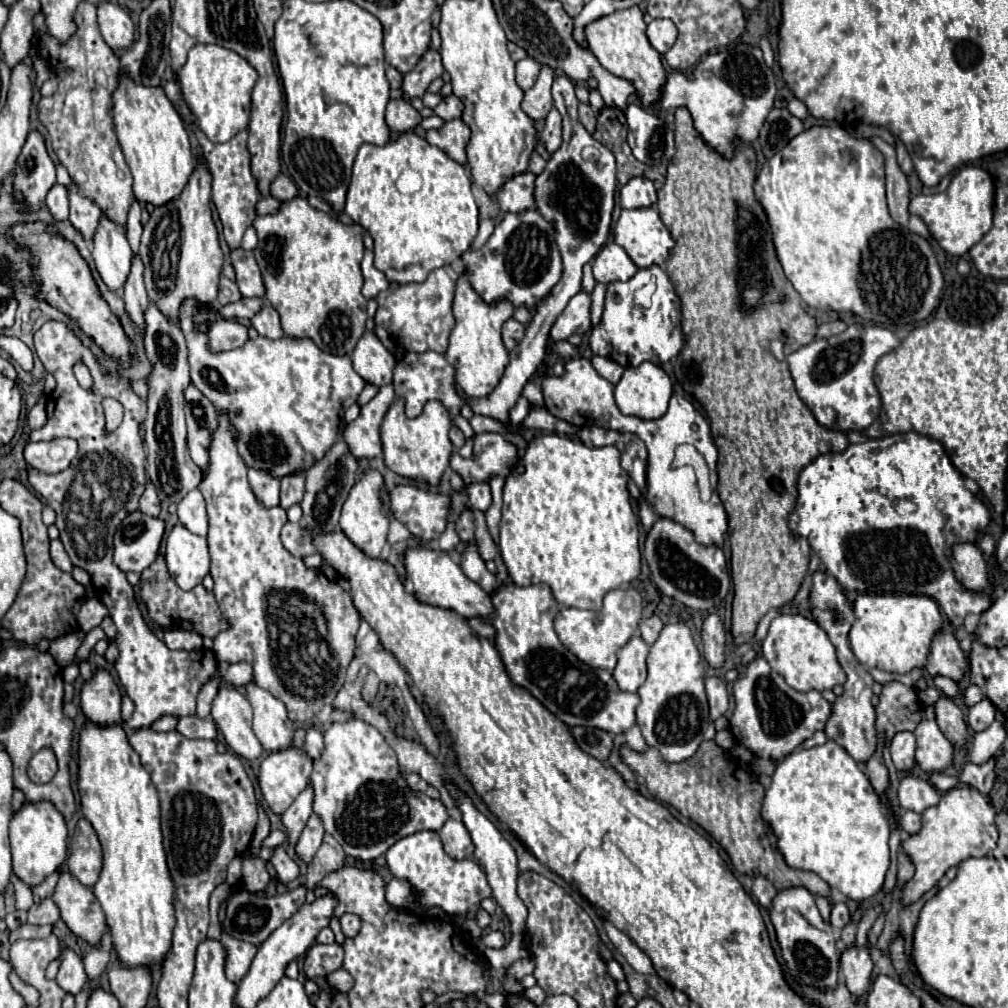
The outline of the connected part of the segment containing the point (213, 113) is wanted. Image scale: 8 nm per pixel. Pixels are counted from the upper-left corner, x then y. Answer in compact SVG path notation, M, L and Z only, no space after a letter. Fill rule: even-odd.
M199 43L191 47L185 65L177 73L181 95L189 107L195 125L213 141L225 143L239 131L247 129L251 91L257 81L257 71L235 51L219 45Z

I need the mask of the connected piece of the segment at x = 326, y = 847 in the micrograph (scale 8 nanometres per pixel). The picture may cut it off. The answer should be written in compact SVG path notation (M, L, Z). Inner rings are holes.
M325 835L317 855L313 857L313 861L309 863L309 869L307 869L307 877L305 877L307 891L317 889L317 883L325 875L343 869L343 865L345 865L345 853L341 851L341 845L331 835Z

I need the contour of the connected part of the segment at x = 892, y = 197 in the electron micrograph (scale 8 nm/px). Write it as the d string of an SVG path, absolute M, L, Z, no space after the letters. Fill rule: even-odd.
M871 137L871 143L883 153L885 157L885 173L887 173L887 203L889 203L889 213L893 217L895 223L899 223L901 227L921 235L923 239L929 239L929 229L925 227L921 217L915 217L907 211L909 207L909 183L907 177L901 173L901 169L897 167L895 161L895 149L885 143L881 137Z

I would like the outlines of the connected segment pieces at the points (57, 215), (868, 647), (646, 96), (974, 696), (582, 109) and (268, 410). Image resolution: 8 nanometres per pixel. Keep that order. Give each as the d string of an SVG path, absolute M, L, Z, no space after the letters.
M55 185L47 195L47 207L55 221L67 221L69 217L69 199L67 189L61 185Z
M859 594L855 599L855 623L849 631L851 649L867 669L885 669L889 673L907 673L927 663L935 635L945 627L939 605L925 595Z
M629 7L615 11L611 15L599 17L585 27L585 37L591 53L599 59L599 63L617 77L633 81L637 89L637 97L643 105L653 105L659 101L659 91L665 83L665 71L661 63L661 55L651 47L645 35L645 21L639 7Z
M971 685L971 687L967 687L967 689L963 691L963 699L965 699L965 703L967 703L969 707L975 705L975 703L979 703L983 697L985 697L985 695L983 695L983 691L981 691L977 685Z
M579 103L579 121L583 123L583 127L591 133L595 127L595 113L587 103Z
M185 301L181 305L181 331L185 333L189 347L189 365L191 365L191 383L215 405L219 413L225 413L235 433L237 453L249 469L259 469L269 473L275 479L283 479L293 473L307 471L311 465L321 461L329 449L337 443L345 419L345 407L357 401L361 387L365 385L363 377L351 367L351 357L329 355L321 351L309 339L289 339L281 337L277 341L267 337L249 339L243 347L223 353L207 351L207 333L195 333L193 325L199 321L209 323L209 315L215 309L203 311L195 301Z

